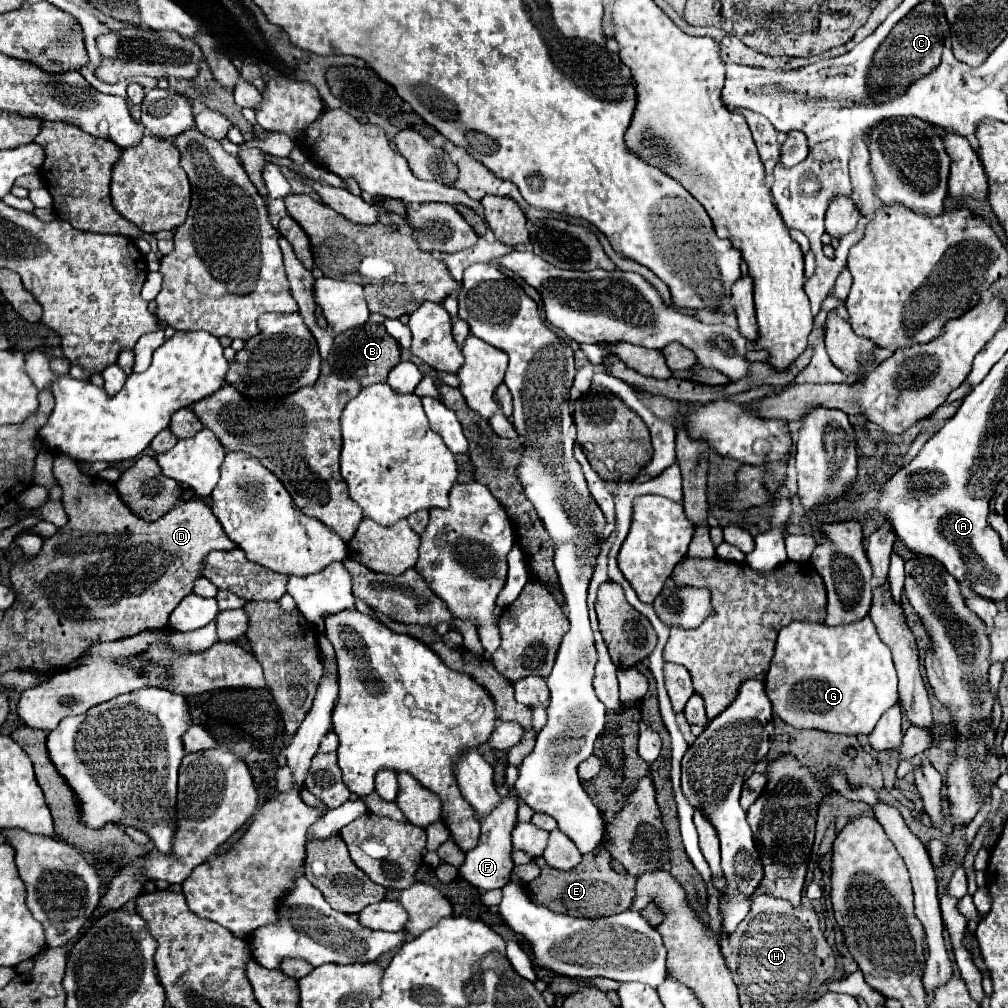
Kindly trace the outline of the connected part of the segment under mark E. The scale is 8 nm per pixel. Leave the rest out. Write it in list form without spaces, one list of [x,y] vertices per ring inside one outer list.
[[[603,846],[595,848],[595,854],[589,852],[583,856],[581,864],[573,870],[557,870],[549,866],[543,858],[535,858],[535,864],[541,868],[541,876],[527,884],[529,898],[559,914],[569,914],[577,918],[599,918],[625,912],[635,900],[635,880],[629,874],[617,874],[611,866],[611,856]]]

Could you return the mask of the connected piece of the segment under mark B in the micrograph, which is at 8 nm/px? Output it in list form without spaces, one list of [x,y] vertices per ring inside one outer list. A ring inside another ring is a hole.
[[[363,324],[355,330],[347,330],[343,334],[337,334],[333,340],[333,348],[329,352],[329,366],[335,376],[343,378],[357,378],[363,386],[379,384],[387,380],[389,370],[401,360],[401,350],[399,344],[385,332],[381,324]]]

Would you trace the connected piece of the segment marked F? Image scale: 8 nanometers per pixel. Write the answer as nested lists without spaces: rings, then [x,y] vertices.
[[[509,792],[507,796],[503,796],[501,804],[481,822],[481,840],[479,846],[473,848],[471,852],[467,852],[463,866],[459,868],[459,874],[473,884],[479,890],[495,890],[495,888],[503,888],[511,878],[511,870],[513,870],[513,860],[511,860],[511,852],[513,852],[513,844],[511,844],[511,830],[517,822],[517,804],[519,804],[519,796],[515,792]]]

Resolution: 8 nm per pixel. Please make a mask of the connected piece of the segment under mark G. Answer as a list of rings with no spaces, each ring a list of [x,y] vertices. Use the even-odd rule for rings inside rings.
[[[869,616],[841,626],[809,620],[787,624],[777,636],[765,690],[785,724],[831,734],[869,734],[881,714],[899,702],[891,650],[877,636]]]

